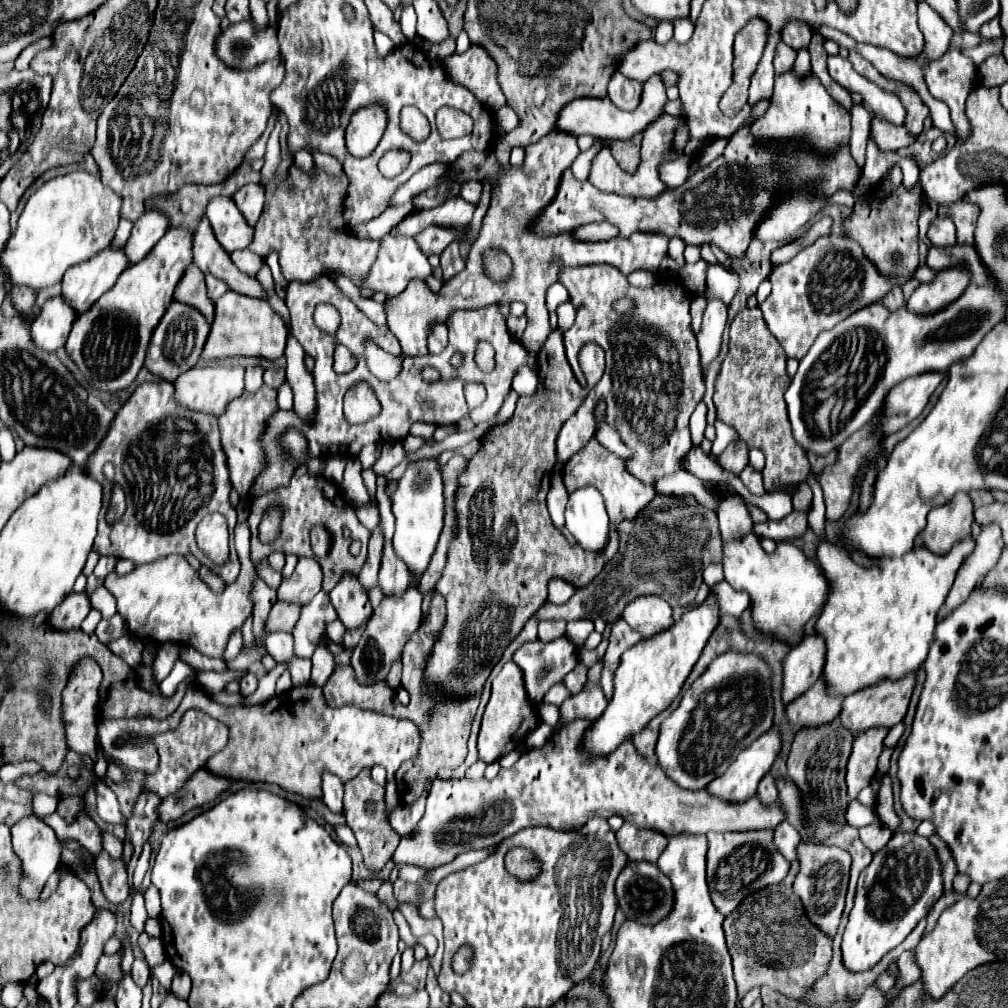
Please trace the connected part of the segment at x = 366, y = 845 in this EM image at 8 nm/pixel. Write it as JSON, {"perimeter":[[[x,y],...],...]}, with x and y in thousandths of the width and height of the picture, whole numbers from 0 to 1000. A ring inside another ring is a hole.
{"perimeter":[[[360,763],[352,773],[342,777],[342,791],[340,791],[340,809],[344,813],[344,818],[348,820],[348,824],[352,826],[356,844],[360,846],[360,854],[362,860],[366,864],[378,864],[382,860],[382,856],[390,850],[394,838],[396,838],[396,828],[388,822],[388,818],[384,816],[384,809],[382,809],[382,781],[370,777],[368,773],[368,765]],[[370,795],[372,797],[372,805],[364,805],[364,797]]]}

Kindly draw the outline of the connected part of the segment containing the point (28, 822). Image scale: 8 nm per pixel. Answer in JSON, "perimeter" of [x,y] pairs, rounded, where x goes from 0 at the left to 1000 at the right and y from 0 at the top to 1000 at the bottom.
{"perimeter":[[[29,809],[29,811],[21,813],[15,820],[11,820],[11,828],[13,828],[13,844],[21,854],[21,874],[17,878],[17,886],[23,894],[29,896],[29,894],[35,894],[41,888],[45,874],[59,860],[59,846],[61,846],[59,832],[35,809]]]}

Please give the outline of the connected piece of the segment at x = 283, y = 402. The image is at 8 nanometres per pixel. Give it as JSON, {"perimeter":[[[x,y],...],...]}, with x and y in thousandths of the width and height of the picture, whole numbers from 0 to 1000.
{"perimeter":[[[281,380],[281,382],[277,384],[277,394],[275,394],[275,398],[277,398],[277,406],[281,406],[281,408],[291,406],[291,388],[289,388],[287,380]]]}

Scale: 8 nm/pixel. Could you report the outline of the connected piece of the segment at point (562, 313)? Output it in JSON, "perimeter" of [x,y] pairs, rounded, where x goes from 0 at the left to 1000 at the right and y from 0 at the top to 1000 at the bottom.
{"perimeter":[[[566,299],[557,301],[553,305],[553,313],[555,313],[555,326],[563,328],[568,322],[568,318],[570,318],[570,305],[568,305],[568,301]]]}

